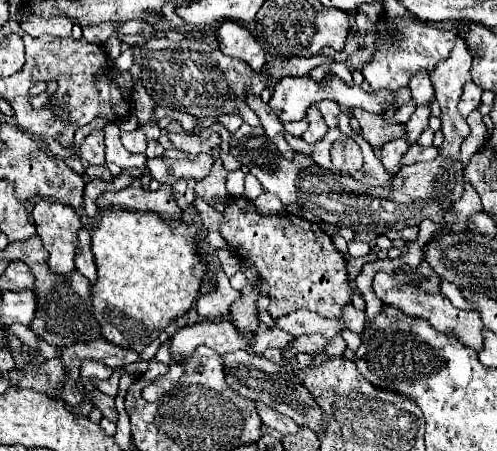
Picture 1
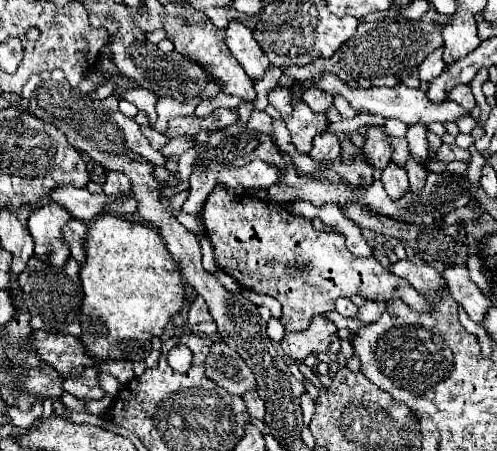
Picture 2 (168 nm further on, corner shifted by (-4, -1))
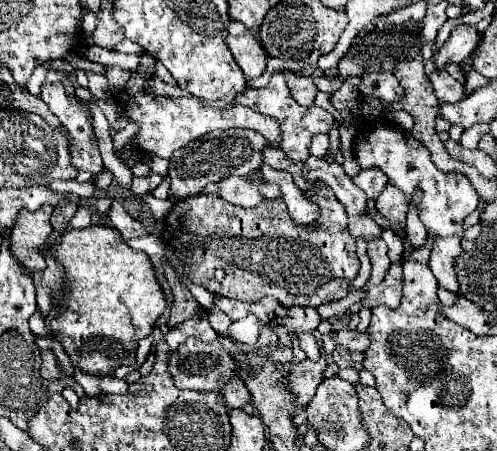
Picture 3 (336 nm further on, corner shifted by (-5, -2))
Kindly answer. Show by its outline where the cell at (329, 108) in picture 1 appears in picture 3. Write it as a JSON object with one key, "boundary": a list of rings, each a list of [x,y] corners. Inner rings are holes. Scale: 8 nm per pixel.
{"boundary":[[[284,72],[286,76],[286,82],[288,82],[288,88],[290,88],[290,94],[294,96],[294,100],[302,106],[314,106],[314,98],[318,94],[318,88],[314,86],[314,80],[312,76],[294,76],[294,74],[288,74]]]}

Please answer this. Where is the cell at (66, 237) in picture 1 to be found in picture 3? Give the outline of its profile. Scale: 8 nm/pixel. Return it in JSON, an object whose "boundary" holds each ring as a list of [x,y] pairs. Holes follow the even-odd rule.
{"boundary":[[[42,206],[36,212],[20,210],[16,224],[12,228],[12,254],[28,268],[28,270],[44,270],[46,260],[42,254],[42,246],[48,242],[52,234],[50,216],[54,208]]]}

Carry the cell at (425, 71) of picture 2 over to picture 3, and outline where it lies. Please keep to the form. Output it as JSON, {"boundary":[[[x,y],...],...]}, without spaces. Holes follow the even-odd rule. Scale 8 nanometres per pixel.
{"boundary":[[[458,26],[452,30],[450,38],[434,52],[436,70],[446,70],[446,64],[460,64],[466,60],[478,44],[478,32],[474,26]]]}

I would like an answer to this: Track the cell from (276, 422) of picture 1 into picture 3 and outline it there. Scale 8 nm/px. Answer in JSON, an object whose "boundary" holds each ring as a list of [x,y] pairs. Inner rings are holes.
{"boundary":[[[234,376],[226,386],[224,386],[224,398],[228,402],[230,408],[244,408],[246,404],[252,402],[252,396],[250,396],[250,390],[244,386],[244,382]]]}

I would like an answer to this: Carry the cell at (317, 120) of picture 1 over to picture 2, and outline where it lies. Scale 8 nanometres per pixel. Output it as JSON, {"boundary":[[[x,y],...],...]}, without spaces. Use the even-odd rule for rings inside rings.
{"boundary":[[[321,133],[313,141],[313,149],[309,153],[313,161],[331,161],[331,163],[341,163],[341,145],[337,135],[333,133]]]}

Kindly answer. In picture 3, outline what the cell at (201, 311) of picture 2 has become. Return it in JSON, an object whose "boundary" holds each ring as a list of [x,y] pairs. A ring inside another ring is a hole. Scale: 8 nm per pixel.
{"boundary":[[[200,312],[200,314],[194,314],[194,318],[174,326],[170,330],[170,334],[166,334],[166,344],[176,350],[180,346],[180,342],[186,342],[186,338],[198,338],[202,342],[216,342],[218,334],[214,332],[214,328],[210,326],[210,320],[208,320],[208,312]]]}

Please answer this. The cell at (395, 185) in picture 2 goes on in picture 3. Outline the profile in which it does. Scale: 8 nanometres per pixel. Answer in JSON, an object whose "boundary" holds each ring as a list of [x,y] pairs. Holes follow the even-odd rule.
{"boundary":[[[388,182],[386,190],[382,190],[382,194],[376,200],[376,208],[384,218],[398,222],[404,228],[408,202],[406,202],[406,194],[402,194],[402,190],[398,190],[398,186],[390,186],[390,182]]]}

